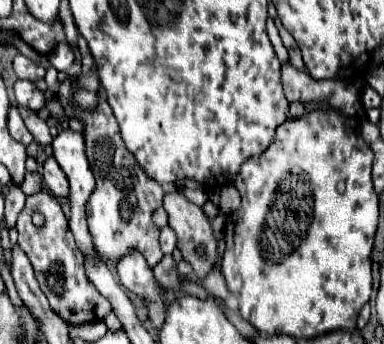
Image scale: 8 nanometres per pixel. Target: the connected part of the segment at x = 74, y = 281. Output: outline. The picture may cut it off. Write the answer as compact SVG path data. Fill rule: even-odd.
M47 190L27 196L27 204L17 218L17 232L19 232L19 246L31 260L35 278L37 278L43 294L49 300L49 308L61 320L65 320L71 326L77 326L77 324L87 324L87 322L99 322L111 312L109 300L105 300L101 294L97 294L95 286L87 280L87 276L83 272L83 256L73 240L67 218L65 218L59 202ZM33 212L41 212L45 216L43 228L35 228L31 224Z

